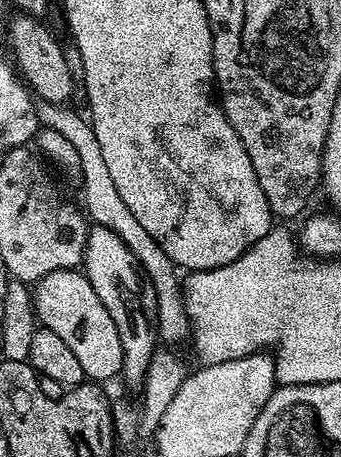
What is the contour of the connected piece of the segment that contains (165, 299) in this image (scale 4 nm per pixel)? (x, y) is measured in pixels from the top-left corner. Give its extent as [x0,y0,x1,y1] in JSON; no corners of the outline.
[37,103,190,346]

